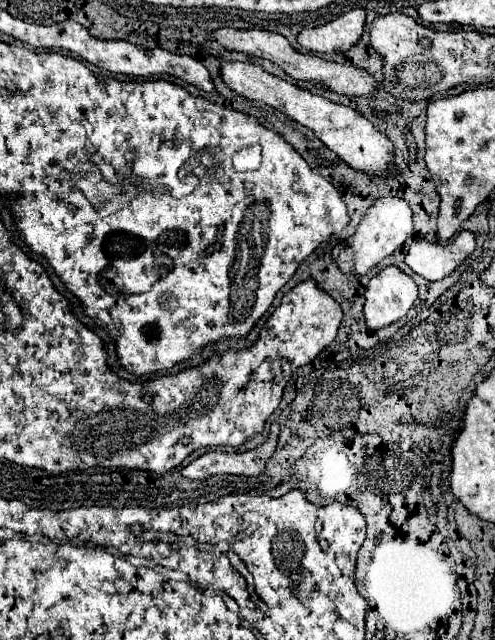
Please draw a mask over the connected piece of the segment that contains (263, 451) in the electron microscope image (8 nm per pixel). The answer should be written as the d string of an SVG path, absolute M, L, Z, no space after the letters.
M273 422L269 436L263 444L255 446L247 452L221 452L213 450L191 464L187 464L181 474L191 480L205 480L215 474L241 474L241 476L257 476L263 472L265 462L271 458L271 454L277 448L277 436L279 436L279 424Z

